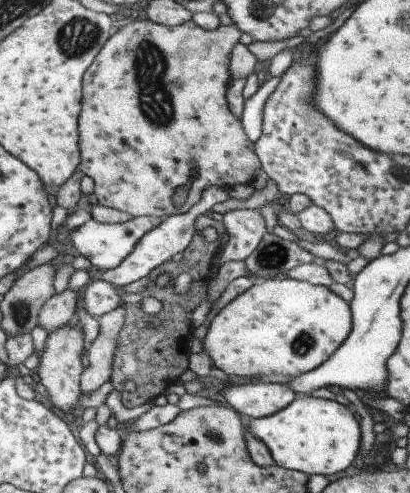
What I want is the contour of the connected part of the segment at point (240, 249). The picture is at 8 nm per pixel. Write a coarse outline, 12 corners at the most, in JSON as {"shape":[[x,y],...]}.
{"shape":[[259,209],[223,214],[220,263],[246,261],[268,233]]}

